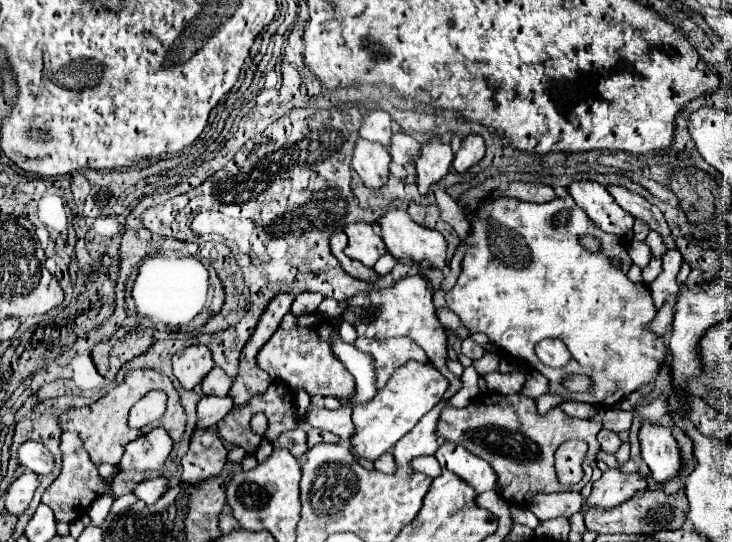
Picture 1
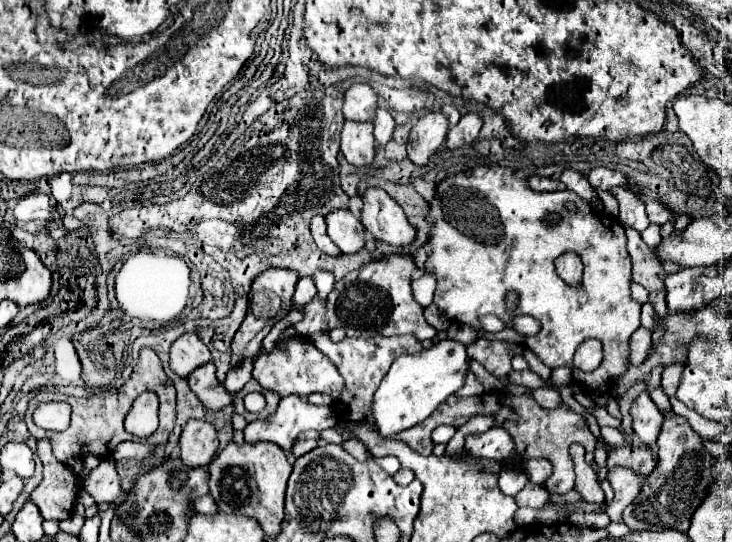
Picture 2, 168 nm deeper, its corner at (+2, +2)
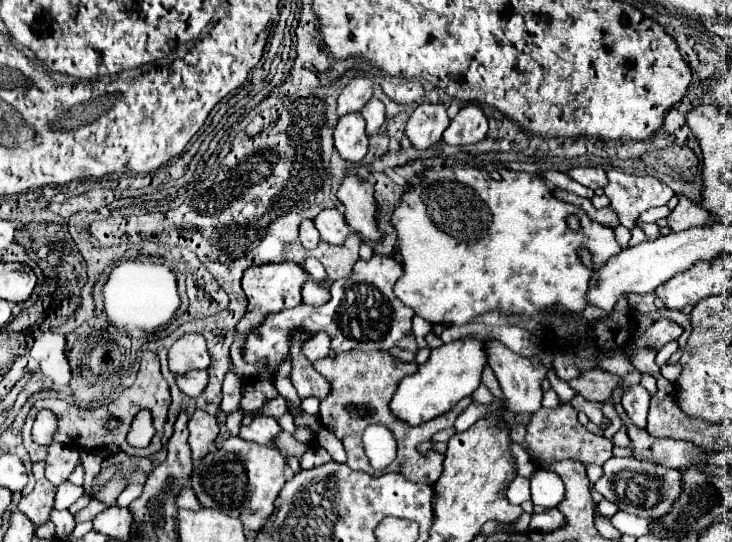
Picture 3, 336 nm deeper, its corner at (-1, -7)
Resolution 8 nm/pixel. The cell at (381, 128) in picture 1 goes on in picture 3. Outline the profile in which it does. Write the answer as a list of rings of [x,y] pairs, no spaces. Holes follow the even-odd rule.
[[[353,77],[337,97],[337,113],[345,115],[347,111],[361,111],[371,95],[373,81],[369,77]]]

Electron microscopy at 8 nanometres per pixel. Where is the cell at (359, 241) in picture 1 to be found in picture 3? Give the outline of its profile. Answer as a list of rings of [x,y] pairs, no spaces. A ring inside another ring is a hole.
[[[323,209],[313,219],[315,229],[321,235],[321,241],[327,241],[331,245],[343,243],[343,239],[351,233],[343,215],[337,209]]]

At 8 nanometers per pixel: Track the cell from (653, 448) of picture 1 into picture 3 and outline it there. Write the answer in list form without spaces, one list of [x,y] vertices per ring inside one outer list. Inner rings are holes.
[[[631,385],[629,389],[625,389],[623,393],[623,407],[629,415],[629,419],[637,425],[637,427],[645,427],[645,419],[647,419],[647,407],[649,407],[651,395],[647,393],[647,389],[643,385]]]

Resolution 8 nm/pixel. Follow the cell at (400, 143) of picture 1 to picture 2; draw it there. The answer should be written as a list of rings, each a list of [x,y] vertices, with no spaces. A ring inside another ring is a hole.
[[[378,108],[376,118],[374,118],[374,138],[376,138],[378,146],[386,146],[392,140],[394,128],[396,128],[396,122],[390,116],[390,112],[384,108]]]

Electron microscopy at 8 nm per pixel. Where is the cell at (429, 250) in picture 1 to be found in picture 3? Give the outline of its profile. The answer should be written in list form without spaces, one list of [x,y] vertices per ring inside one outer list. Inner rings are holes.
[[[345,175],[337,191],[337,199],[345,207],[345,221],[353,233],[359,233],[369,241],[381,241],[381,231],[375,223],[377,203],[371,183],[359,179],[357,175]]]

